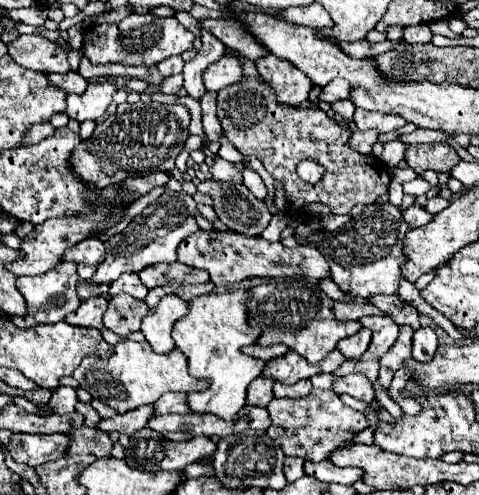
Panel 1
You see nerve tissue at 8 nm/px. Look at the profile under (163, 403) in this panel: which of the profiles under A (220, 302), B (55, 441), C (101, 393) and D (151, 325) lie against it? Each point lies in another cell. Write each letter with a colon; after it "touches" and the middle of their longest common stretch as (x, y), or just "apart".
A: touches (188, 404)
B: apart
C: touches (168, 392)
D: apart

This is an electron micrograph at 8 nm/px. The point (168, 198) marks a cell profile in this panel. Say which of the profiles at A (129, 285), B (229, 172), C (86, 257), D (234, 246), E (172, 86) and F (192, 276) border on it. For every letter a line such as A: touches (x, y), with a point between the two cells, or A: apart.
A: touches (122, 274)
B: apart
C: touches (104, 255)
D: touches (184, 240)
E: apart
F: touches (156, 263)

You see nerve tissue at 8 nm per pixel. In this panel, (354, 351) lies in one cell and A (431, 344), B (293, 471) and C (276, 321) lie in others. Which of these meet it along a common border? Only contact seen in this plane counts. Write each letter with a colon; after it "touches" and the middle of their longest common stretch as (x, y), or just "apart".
A: apart
B: apart
C: touches (347, 336)

